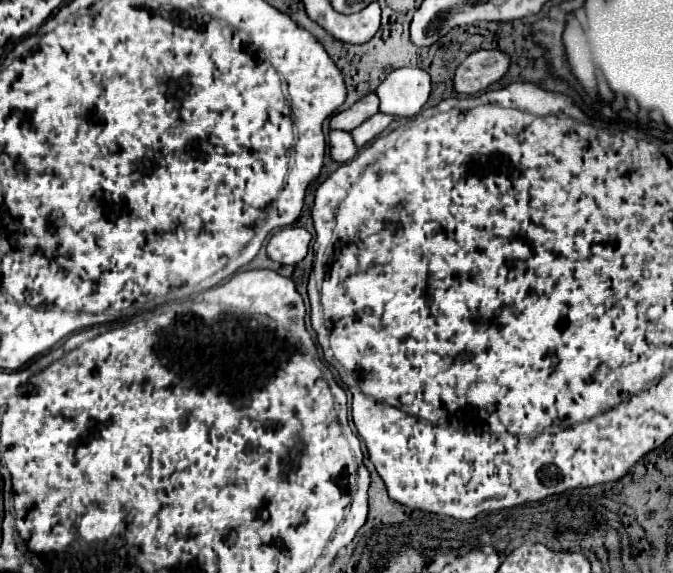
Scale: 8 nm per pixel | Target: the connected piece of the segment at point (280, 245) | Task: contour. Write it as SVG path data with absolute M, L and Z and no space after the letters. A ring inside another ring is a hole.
M292 226L278 230L266 246L268 258L280 264L298 264L306 254L310 246L310 234L304 228Z

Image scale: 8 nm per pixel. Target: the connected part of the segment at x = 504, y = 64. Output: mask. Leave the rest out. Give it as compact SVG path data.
M480 50L470 54L454 74L454 90L458 94L476 94L500 80L508 70L510 58L498 50Z

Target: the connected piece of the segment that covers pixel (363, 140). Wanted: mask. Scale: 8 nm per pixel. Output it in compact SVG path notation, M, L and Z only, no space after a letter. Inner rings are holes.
M378 112L370 120L362 122L362 126L354 128L350 134L352 134L354 142L356 142L356 148L364 148L370 140L374 140L376 136L380 136L392 120L394 120L394 116L388 116L388 114L380 114Z

